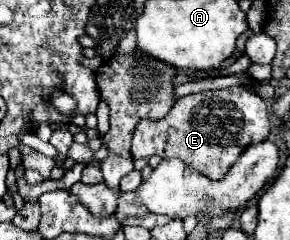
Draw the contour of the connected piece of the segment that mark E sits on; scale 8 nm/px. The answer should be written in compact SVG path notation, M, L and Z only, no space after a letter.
M244 87L204 91L180 97L172 111L160 121L142 119L134 131L132 157L176 157L210 179L222 179L236 159L254 143L268 139L266 103Z

